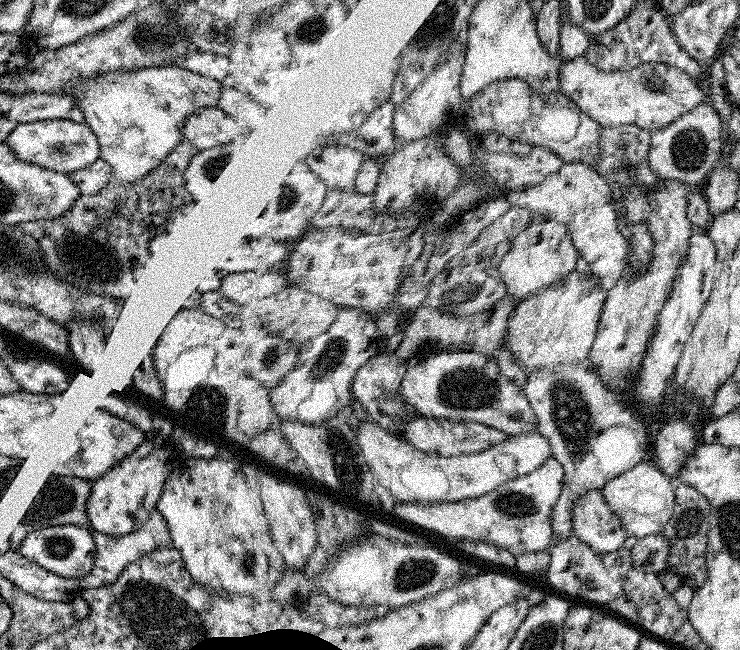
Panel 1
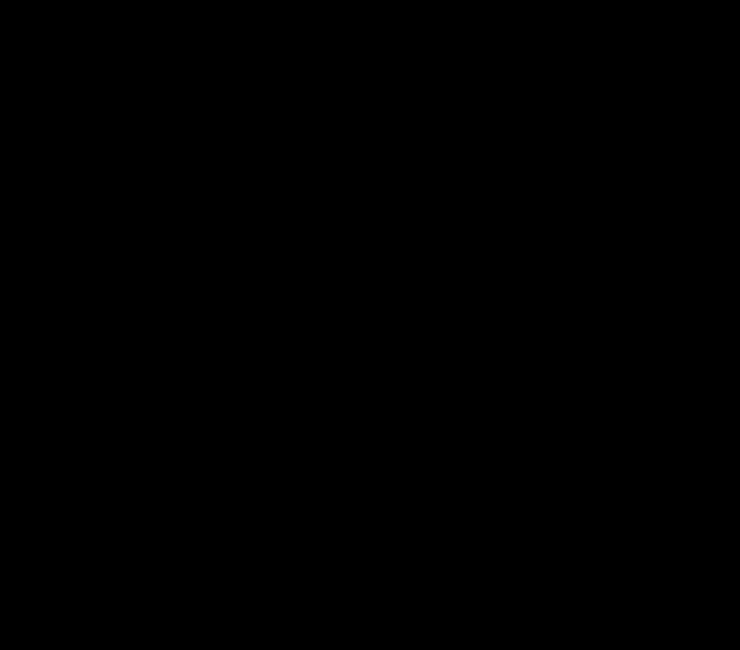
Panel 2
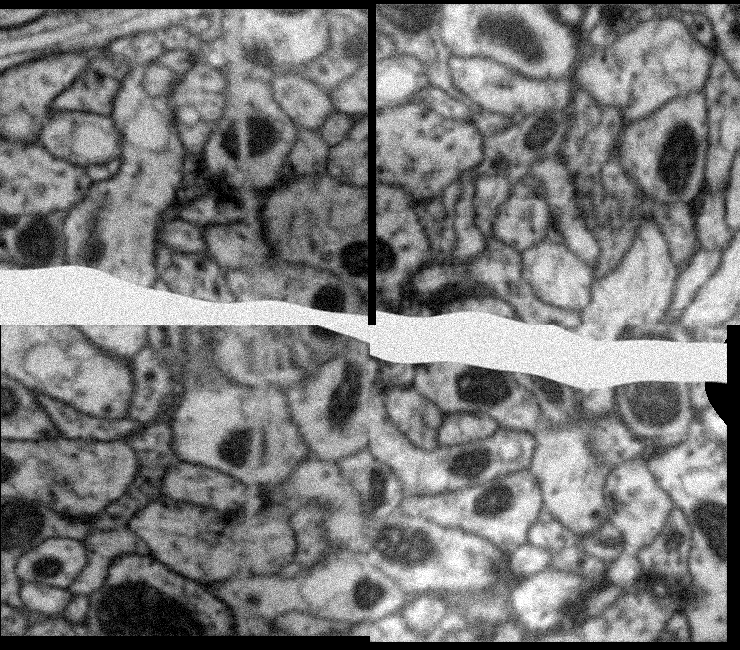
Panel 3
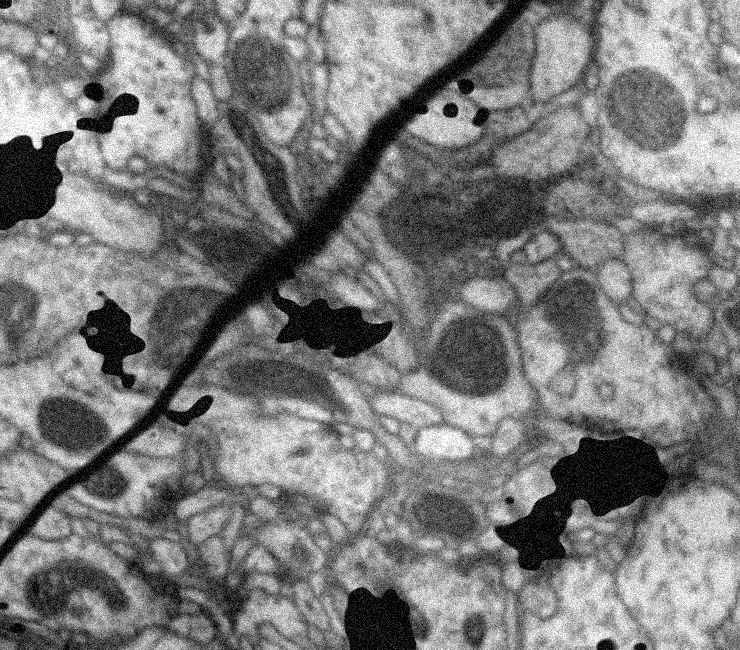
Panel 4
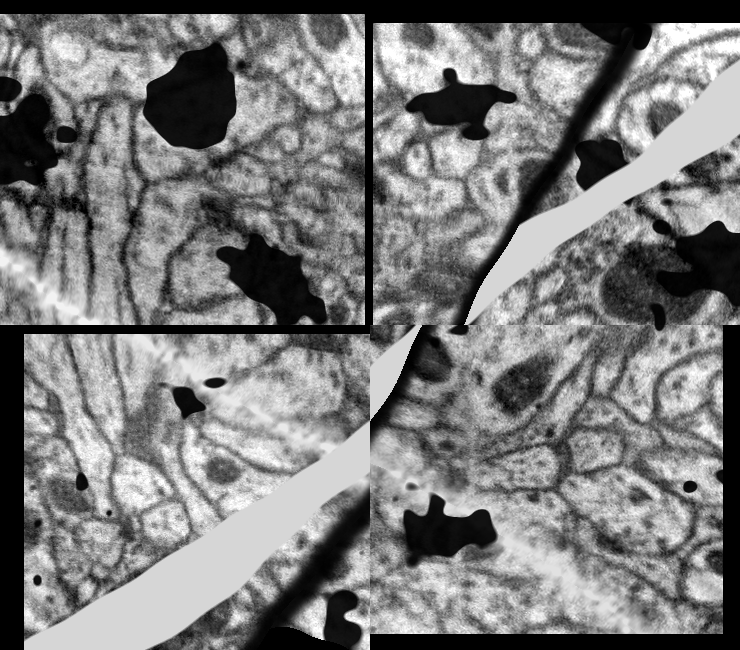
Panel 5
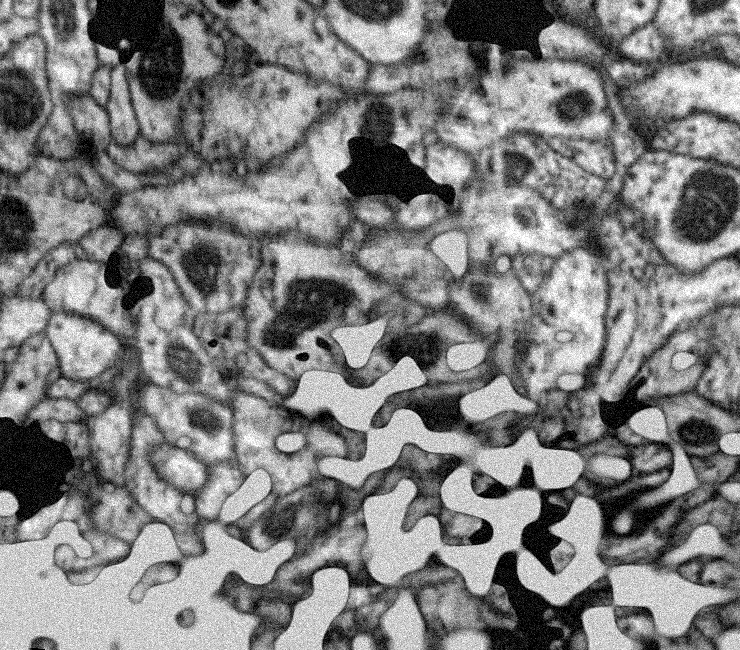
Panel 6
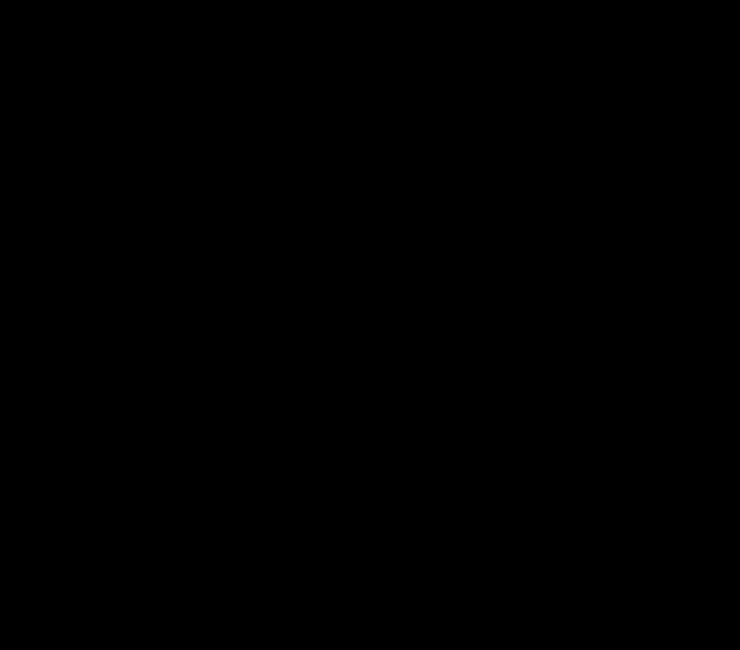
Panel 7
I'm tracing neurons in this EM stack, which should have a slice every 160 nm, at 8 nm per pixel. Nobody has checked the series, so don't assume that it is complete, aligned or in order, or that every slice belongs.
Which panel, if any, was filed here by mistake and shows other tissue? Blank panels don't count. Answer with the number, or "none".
4

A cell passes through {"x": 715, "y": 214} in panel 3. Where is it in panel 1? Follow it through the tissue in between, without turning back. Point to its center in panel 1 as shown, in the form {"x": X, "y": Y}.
{"x": 729, "y": 229}

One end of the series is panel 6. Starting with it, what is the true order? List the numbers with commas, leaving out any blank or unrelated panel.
6, 5, 1, 3

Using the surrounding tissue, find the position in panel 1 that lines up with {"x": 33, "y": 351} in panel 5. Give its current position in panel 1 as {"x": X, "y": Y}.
{"x": 718, "y": 366}

